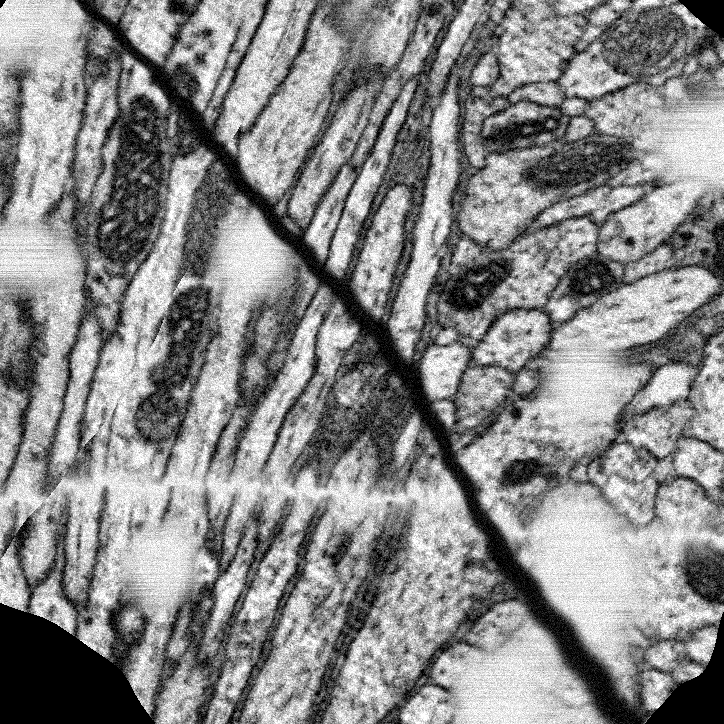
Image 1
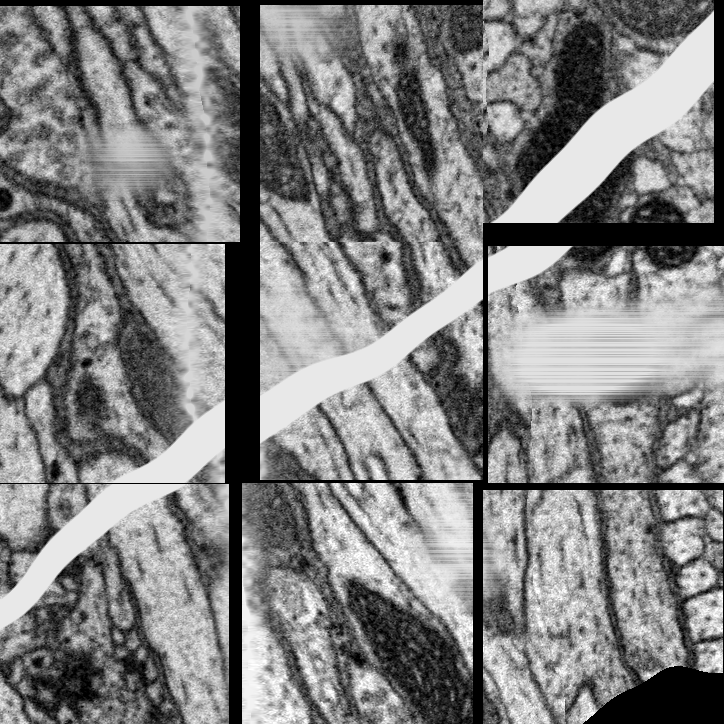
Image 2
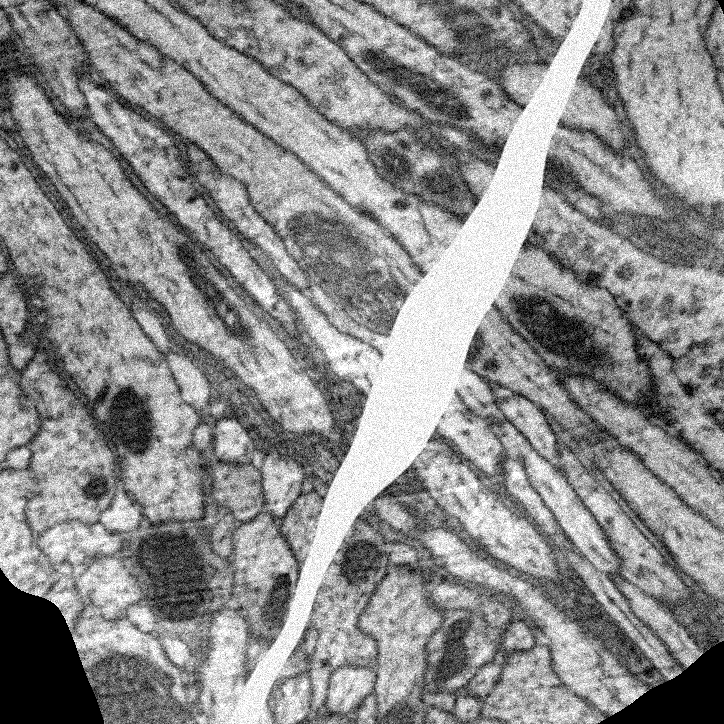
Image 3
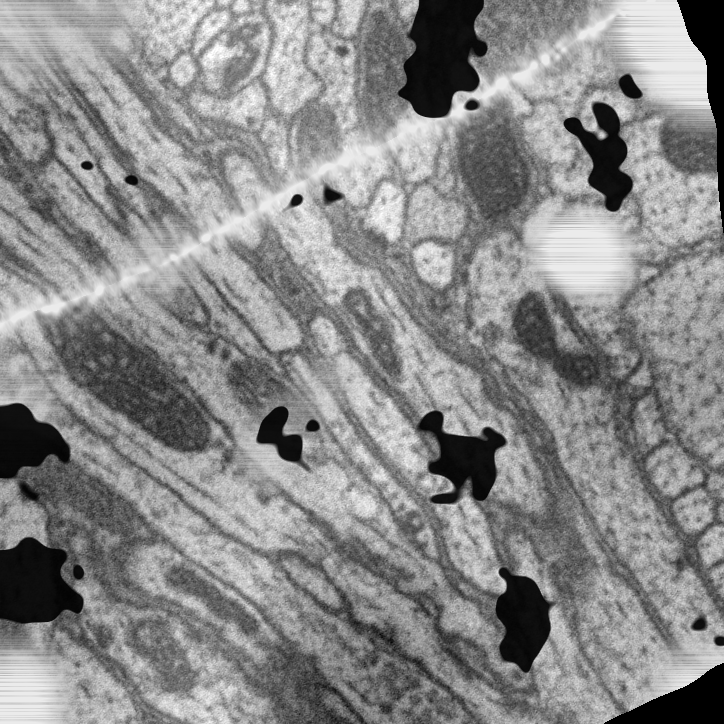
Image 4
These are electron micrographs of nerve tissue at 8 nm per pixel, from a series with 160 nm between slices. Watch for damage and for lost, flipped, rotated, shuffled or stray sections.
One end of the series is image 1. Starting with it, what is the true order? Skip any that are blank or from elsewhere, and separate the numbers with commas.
1, 3, 4, 2

